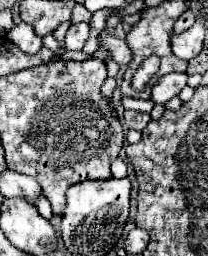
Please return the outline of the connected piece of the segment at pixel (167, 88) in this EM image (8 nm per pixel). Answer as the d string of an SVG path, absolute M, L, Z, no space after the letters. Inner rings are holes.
M167 73L155 81L151 87L151 101L155 105L165 105L187 85L187 73Z

